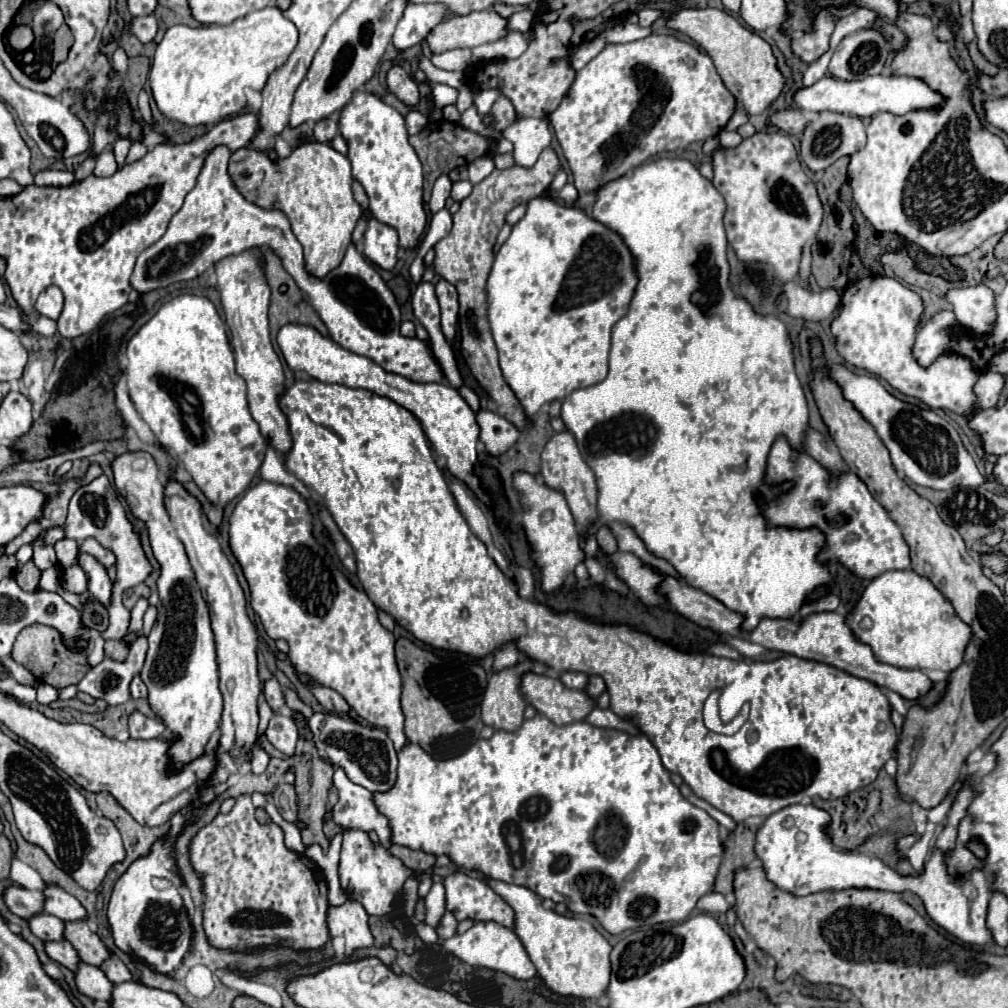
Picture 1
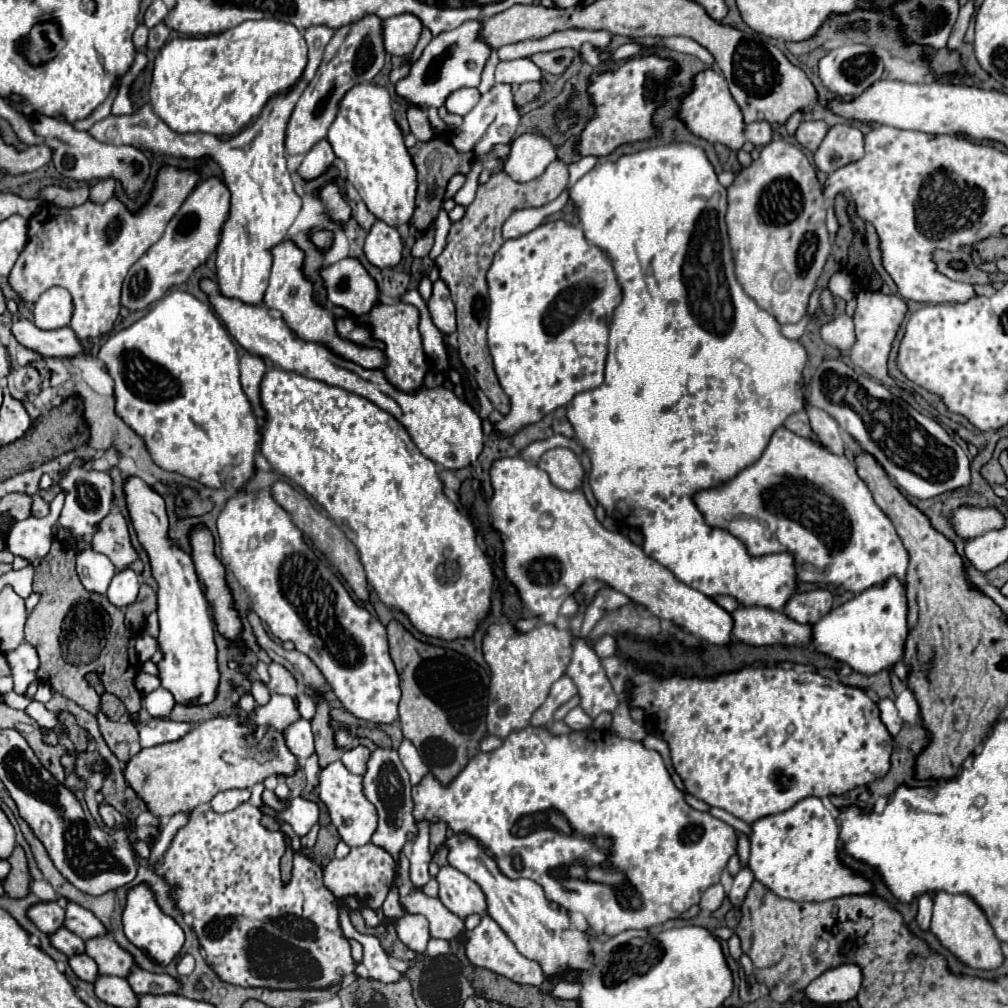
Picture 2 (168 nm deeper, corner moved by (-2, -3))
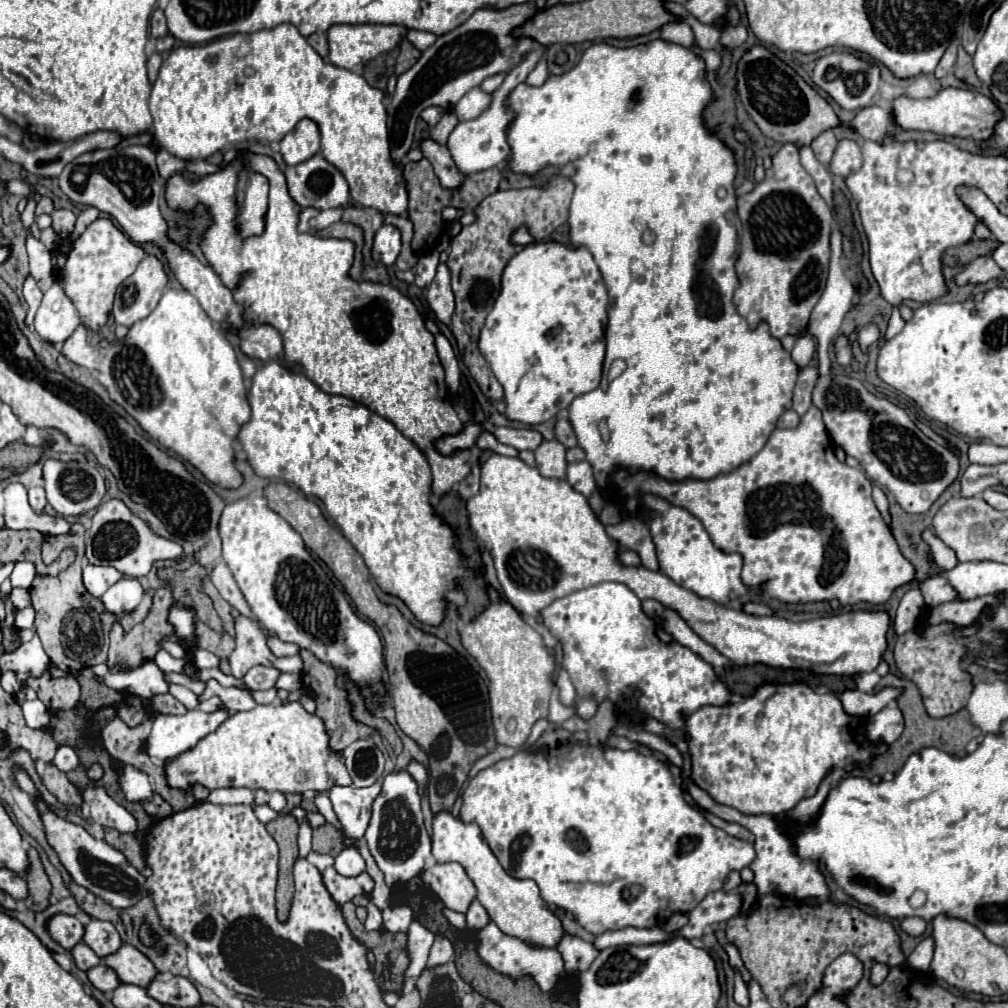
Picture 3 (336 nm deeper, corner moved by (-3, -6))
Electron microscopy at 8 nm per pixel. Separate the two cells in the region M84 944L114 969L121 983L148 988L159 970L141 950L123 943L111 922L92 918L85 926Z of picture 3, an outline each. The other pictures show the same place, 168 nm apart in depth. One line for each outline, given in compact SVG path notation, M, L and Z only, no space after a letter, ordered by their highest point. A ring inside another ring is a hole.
M95 918L85 926L83 941L103 960L110 954L118 953L118 949L123 945L119 932L111 922Z
M123 943L118 953L110 954L104 961L108 967L114 969L121 983L147 989L154 978L160 976L153 962L131 944Z

